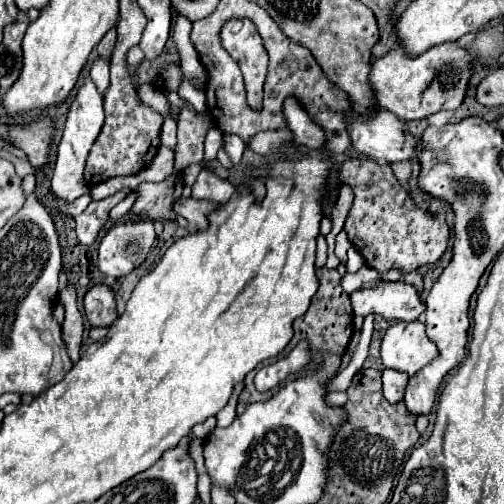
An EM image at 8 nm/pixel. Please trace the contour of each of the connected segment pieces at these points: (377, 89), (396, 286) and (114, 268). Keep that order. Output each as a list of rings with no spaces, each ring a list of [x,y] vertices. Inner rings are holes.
[[[454,43],[436,45],[414,59],[408,59],[400,47],[392,49],[390,53],[372,63],[372,71],[368,75],[376,105],[392,111],[402,121],[424,119],[442,109],[456,109],[464,99],[468,79],[468,53],[462,47],[456,47]]]
[[[378,279],[374,285],[354,291],[352,309],[356,315],[382,315],[386,319],[414,321],[424,311],[416,289],[402,281]]]
[[[148,219],[122,221],[112,227],[98,247],[98,267],[108,279],[122,279],[142,265],[156,239],[154,223]]]

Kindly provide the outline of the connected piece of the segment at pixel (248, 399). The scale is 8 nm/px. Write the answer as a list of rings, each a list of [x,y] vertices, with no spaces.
[[[256,369],[250,371],[250,375],[244,379],[244,389],[238,397],[238,403],[244,403],[244,405],[250,405],[250,403],[256,403],[256,401],[268,401],[270,395],[268,391],[266,393],[258,393],[256,387],[254,387],[254,375],[256,375]]]

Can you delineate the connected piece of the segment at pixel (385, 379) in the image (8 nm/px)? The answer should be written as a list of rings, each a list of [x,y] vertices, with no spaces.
[[[384,369],[382,371],[382,389],[386,389],[384,397],[390,403],[398,403],[404,397],[406,385],[408,385],[408,375],[404,375],[402,371],[394,371],[394,369]]]

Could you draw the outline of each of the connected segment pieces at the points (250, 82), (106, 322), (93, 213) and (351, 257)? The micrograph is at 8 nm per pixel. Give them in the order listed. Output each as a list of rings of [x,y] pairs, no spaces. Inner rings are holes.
[[[232,19],[220,33],[224,49],[236,59],[242,69],[248,103],[254,109],[262,107],[262,85],[266,79],[268,53],[256,31],[256,25],[248,19]]]
[[[104,283],[88,289],[84,297],[84,313],[92,327],[110,327],[118,317],[112,289]]]
[[[118,191],[116,195],[112,197],[106,197],[102,201],[92,201],[84,211],[82,215],[76,217],[76,235],[80,239],[82,245],[92,245],[100,233],[100,229],[106,225],[108,221],[108,213],[110,209],[120,203],[130,191]]]
[[[350,247],[350,249],[348,249],[348,265],[346,265],[346,269],[348,269],[350,273],[354,273],[354,271],[358,271],[362,265],[364,265],[364,257],[356,251],[356,247]]]

